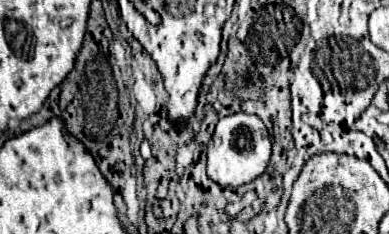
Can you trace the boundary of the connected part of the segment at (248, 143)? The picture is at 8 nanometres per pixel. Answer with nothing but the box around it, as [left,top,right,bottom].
[207,113,271,187]

